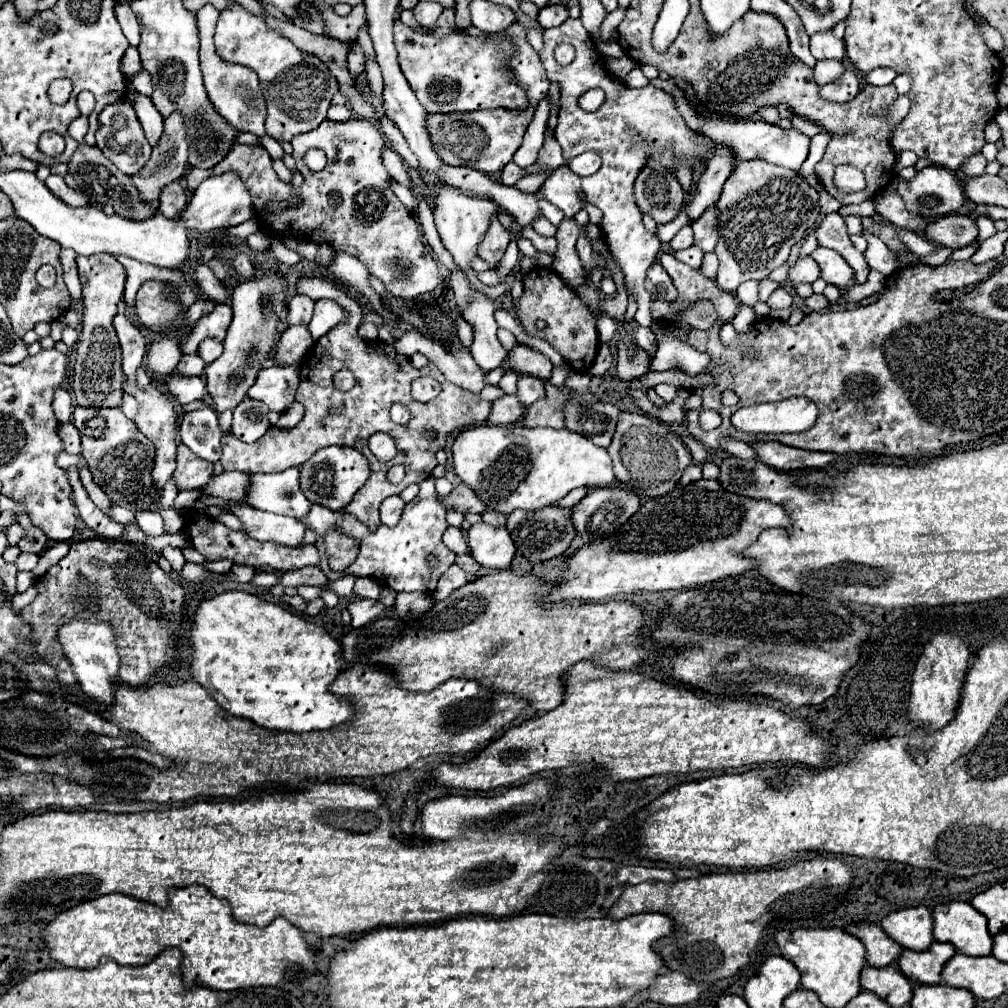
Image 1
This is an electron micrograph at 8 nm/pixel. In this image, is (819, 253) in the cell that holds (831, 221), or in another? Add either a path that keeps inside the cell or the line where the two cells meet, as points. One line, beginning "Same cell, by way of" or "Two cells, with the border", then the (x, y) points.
Two cells, with the border (819, 247), (838, 251), (838, 254), (846, 260), (848, 266), (854, 271), (855, 283)

